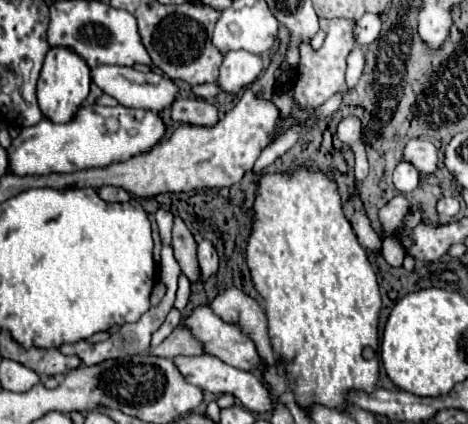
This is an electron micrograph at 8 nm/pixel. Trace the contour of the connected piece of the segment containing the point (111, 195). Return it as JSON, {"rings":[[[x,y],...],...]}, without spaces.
{"rings":[[[100,187],[100,189],[98,189],[98,195],[100,195],[104,201],[112,201],[112,203],[126,203],[126,201],[130,201],[128,191],[116,189],[116,187]]]}

